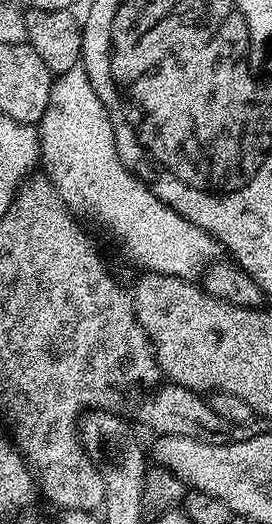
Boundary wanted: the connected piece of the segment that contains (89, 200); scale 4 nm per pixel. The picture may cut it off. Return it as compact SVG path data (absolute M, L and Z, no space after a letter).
M79 66L56 77L48 110L44 110L44 118L36 127L42 146L41 167L46 167L45 175L56 186L60 198L64 198L66 205L75 213L94 215L122 243L123 250L136 263L143 264L143 269L197 281L207 267L219 259L220 245L213 236L208 235L200 226L188 222L180 214L176 214L172 206L160 202L160 198L152 194L152 190L143 180L133 176L122 165L120 154L116 150L116 138L110 115L104 102L96 98L96 90L92 90L92 82L85 68Z

